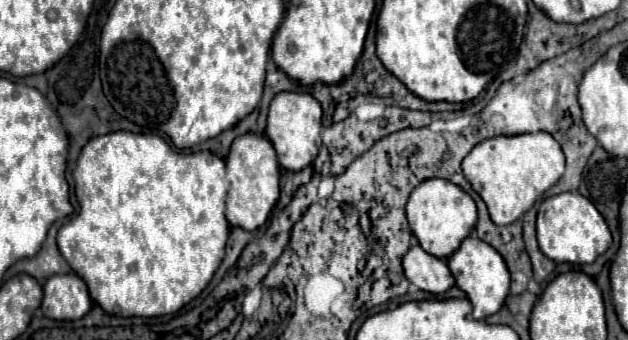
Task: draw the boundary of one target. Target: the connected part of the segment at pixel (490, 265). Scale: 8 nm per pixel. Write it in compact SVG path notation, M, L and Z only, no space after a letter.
M466 237L460 249L448 257L448 267L456 279L456 285L466 293L468 301L474 307L472 311L474 319L484 319L488 315L494 315L502 307L504 299L508 297L510 275L504 259L488 243L480 241L478 237Z

